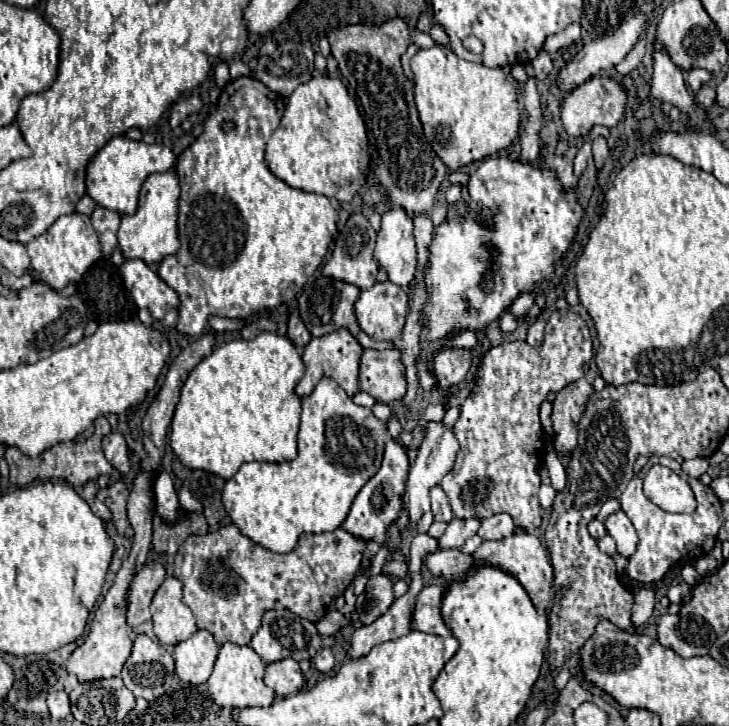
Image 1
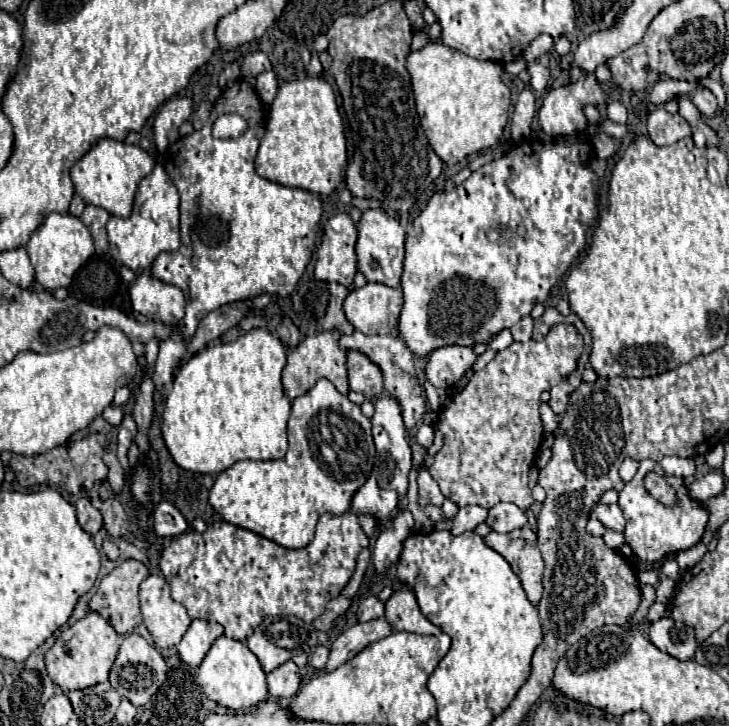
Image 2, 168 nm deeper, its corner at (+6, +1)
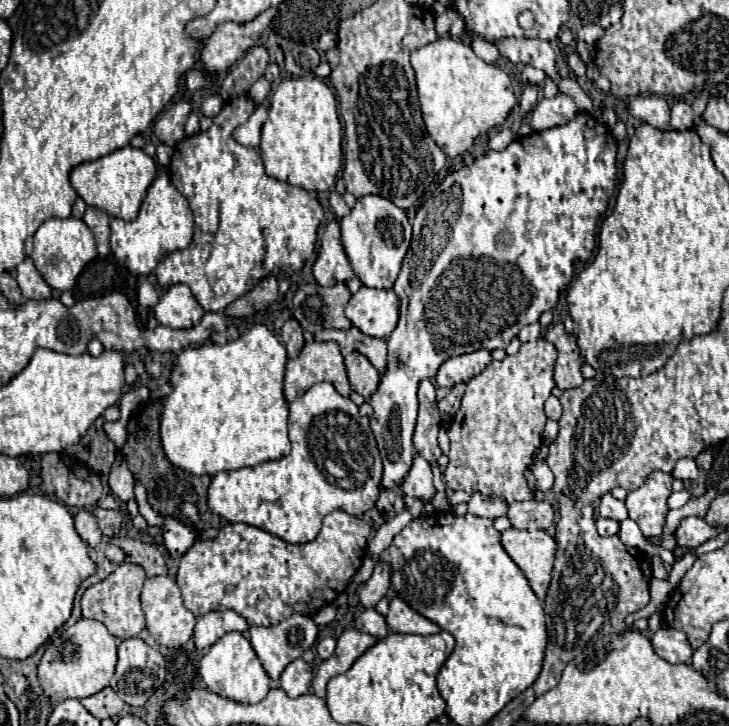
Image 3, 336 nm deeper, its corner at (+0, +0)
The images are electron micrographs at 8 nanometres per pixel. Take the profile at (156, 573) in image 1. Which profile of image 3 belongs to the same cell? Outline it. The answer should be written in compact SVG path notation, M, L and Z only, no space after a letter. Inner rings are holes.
M121 563L109 577L105 577L101 583L91 585L83 597L81 597L81 609L85 619L97 619L101 621L111 635L119 639L131 639L145 629L145 615L141 611L139 595L145 581L145 571L135 563Z

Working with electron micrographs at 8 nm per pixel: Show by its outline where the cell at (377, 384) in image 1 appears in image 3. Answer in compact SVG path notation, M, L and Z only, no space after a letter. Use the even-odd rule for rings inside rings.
M353 351L345 357L345 367L347 367L351 389L355 393L363 395L365 399L369 399L373 395L373 391L377 391L379 371L369 363L367 357L363 357L357 351Z

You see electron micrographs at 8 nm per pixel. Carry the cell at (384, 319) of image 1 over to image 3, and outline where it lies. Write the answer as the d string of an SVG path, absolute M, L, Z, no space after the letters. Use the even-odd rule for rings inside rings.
M361 287L347 303L345 315L361 333L385 339L397 325L397 295L391 289Z

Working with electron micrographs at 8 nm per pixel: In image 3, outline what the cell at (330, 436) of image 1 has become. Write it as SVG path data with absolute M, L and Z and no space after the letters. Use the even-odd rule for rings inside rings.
M331 383L313 385L293 403L289 403L289 439L291 453L283 459L267 461L257 467L217 473L207 489L209 509L229 523L247 523L265 529L287 543L313 541L321 529L323 517L335 509L355 517L363 517L363 513L373 509L381 493L383 465L375 437L369 429L369 419L359 415L359 409L351 399L337 395Z

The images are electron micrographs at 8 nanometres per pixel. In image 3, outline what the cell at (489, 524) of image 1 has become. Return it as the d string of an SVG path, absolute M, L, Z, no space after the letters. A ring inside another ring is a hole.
M529 499L511 503L507 517L515 529L539 531L539 529L549 529L555 523L555 509L549 501Z

